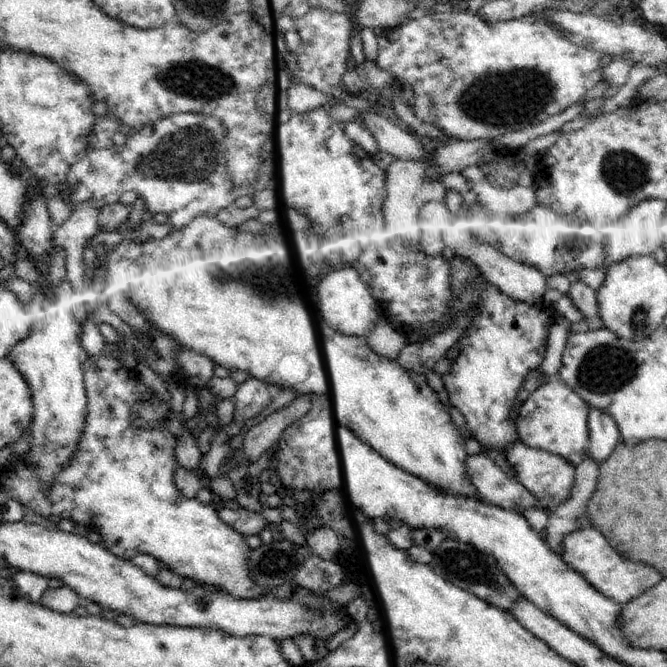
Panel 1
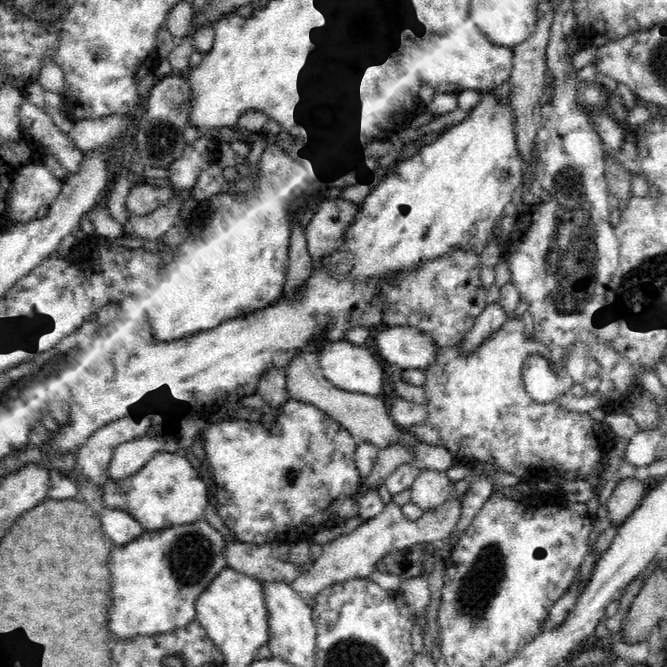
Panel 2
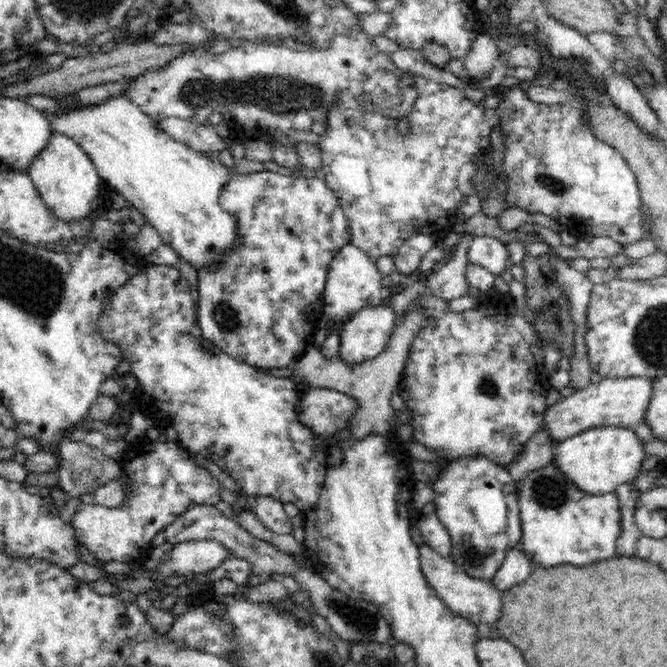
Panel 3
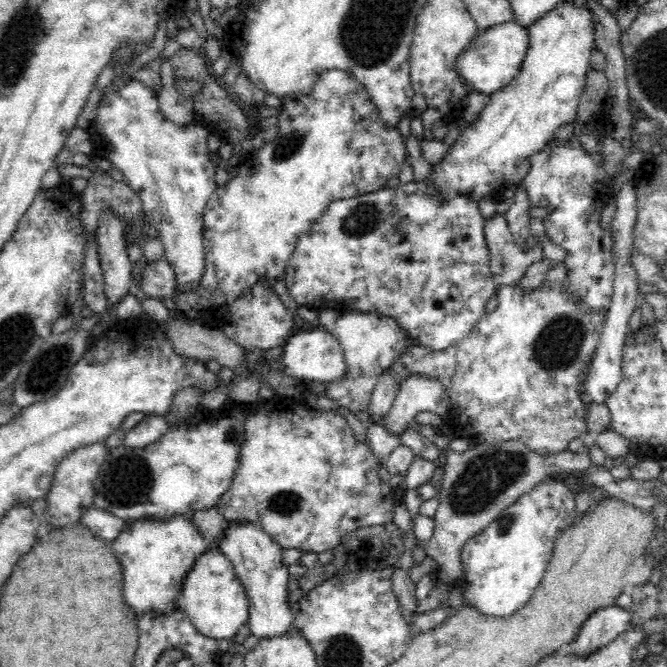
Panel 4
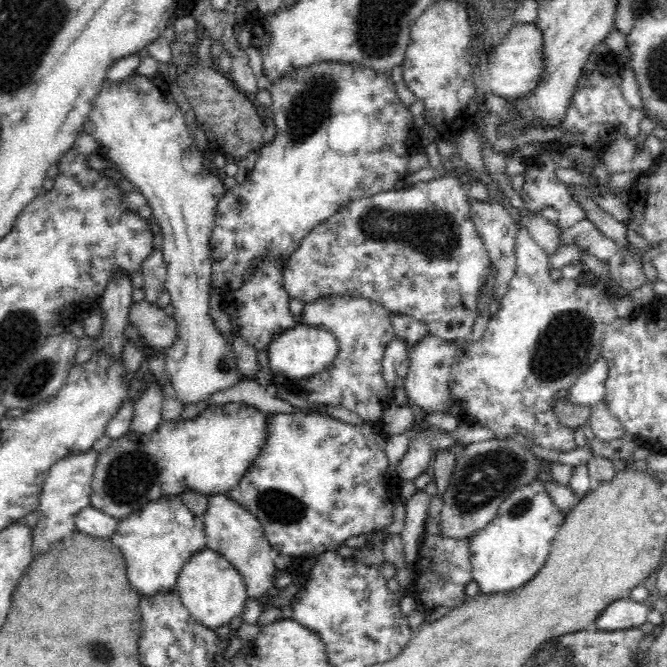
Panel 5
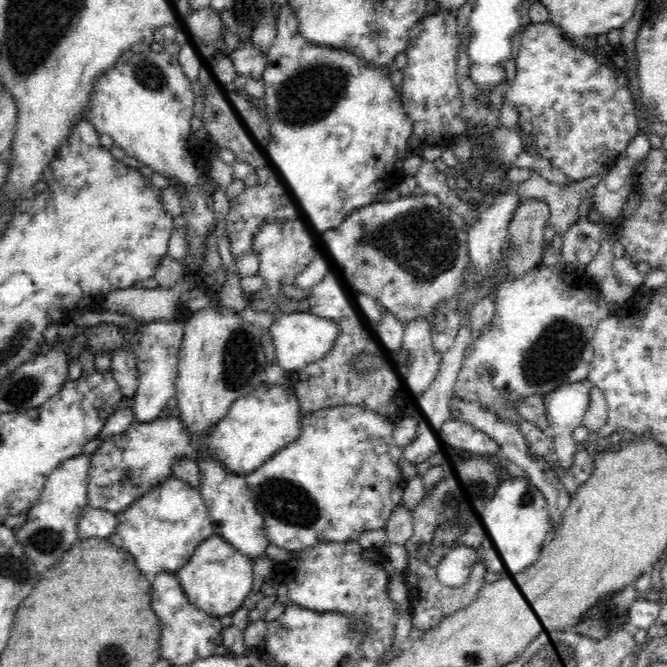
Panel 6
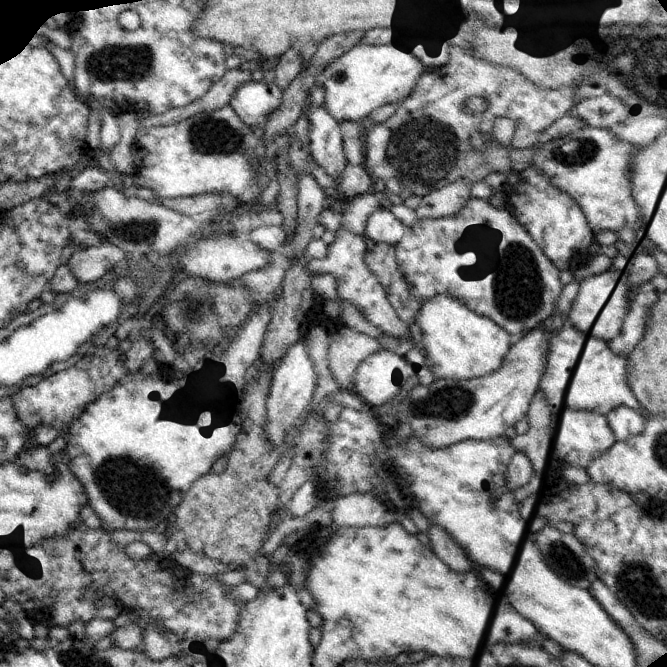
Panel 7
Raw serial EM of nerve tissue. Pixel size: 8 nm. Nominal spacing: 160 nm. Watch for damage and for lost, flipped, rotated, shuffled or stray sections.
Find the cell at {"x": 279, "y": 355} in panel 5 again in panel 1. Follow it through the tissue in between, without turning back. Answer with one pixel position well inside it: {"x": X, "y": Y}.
{"x": 349, "y": 308}

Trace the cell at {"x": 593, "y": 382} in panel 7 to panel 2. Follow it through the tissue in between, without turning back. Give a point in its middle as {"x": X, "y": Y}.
{"x": 155, "y": 581}

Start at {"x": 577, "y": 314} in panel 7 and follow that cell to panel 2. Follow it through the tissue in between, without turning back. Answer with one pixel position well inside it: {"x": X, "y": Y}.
{"x": 232, "y": 611}

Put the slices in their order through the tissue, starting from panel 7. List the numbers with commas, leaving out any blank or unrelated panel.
7, 6, 5, 4, 3, 2, 1

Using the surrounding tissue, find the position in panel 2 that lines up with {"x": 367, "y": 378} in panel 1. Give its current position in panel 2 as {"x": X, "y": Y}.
{"x": 280, "y": 351}

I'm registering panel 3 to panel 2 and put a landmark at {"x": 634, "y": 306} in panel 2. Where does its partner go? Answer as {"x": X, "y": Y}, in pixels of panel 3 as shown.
{"x": 324, "y": 35}

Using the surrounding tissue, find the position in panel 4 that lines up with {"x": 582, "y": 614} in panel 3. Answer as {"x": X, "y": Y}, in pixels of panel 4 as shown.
{"x": 66, "y": 596}

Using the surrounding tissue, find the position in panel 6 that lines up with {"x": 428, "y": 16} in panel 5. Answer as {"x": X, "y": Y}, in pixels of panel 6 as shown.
{"x": 422, "y": 19}

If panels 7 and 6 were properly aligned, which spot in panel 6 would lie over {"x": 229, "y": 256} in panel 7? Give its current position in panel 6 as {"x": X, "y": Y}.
{"x": 447, "y": 297}

